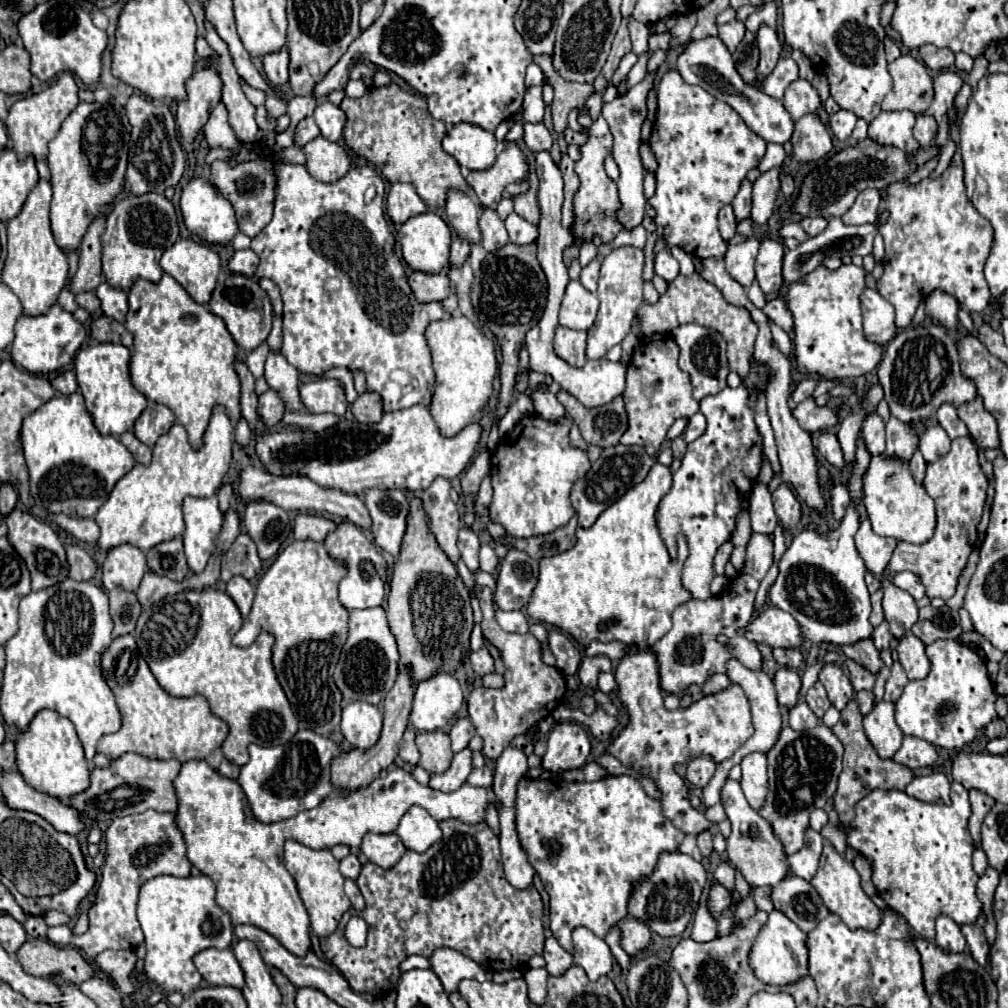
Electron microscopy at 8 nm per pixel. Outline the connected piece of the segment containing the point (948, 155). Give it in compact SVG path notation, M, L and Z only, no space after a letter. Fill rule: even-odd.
M950 141L950 143L946 145L946 149L944 149L944 153L942 153L942 157L940 157L938 165L936 165L936 169L930 173L930 177L932 177L932 179L940 177L940 175L946 171L946 167L950 165L950 159L952 159L952 155L954 155L954 149L956 149L956 145L954 145L954 141Z

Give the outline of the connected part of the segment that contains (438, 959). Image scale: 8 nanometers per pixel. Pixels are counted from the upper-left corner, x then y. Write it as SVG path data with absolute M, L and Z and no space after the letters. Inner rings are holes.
M438 947L434 949L434 953L428 957L432 971L438 975L438 979L442 981L444 989L448 993L458 989L458 983L462 979L478 979L478 981L486 981L492 979L492 973L488 969L484 969L484 965L476 965L476 961L464 957L462 953L448 949L448 947Z

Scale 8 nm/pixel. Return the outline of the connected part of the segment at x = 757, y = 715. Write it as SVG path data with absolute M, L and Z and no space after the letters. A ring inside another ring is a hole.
M730 657L730 659L726 661L726 675L730 677L730 681L738 683L738 685L744 689L744 693L746 693L746 697L748 697L748 701L750 701L750 705L752 705L752 723L754 723L756 733L746 741L744 747L740 747L740 749L734 753L734 757L730 757L728 761L716 765L716 773L712 775L712 779L708 781L708 785L704 787L704 805L706 805L706 807L710 807L710 805L714 805L714 803L720 801L720 787L722 787L722 783L726 781L728 771L732 769L732 765L740 763L742 757L748 755L748 753L752 753L752 751L766 753L766 751L776 743L776 737L778 737L780 725L782 725L780 707L778 707L778 701L776 701L776 693L774 693L774 689L772 689L772 679L770 679L762 669L756 669L756 671L754 671L754 669L748 669L748 667L744 667L738 659ZM716 781L718 781L720 787L716 787Z

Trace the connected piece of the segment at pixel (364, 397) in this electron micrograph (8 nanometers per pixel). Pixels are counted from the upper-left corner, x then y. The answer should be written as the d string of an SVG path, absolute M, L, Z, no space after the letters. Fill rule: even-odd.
M362 393L354 405L352 405L352 413L354 413L354 419L360 421L360 423L376 423L380 421L382 417L382 399L378 393Z

